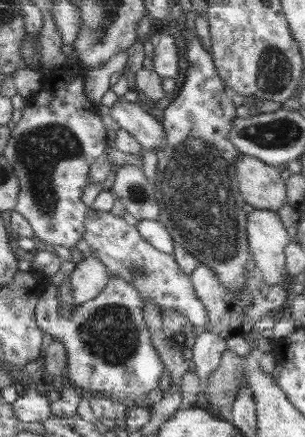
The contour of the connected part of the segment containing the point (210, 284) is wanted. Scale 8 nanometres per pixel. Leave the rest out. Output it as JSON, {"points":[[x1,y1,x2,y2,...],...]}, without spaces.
{"points":[[198,264,189,274,195,295,205,305,206,317,208,317,206,331,223,339,228,339,230,336,242,337,262,316,266,314,271,316,283,309,288,294,285,284,266,285,251,264,247,265,247,269,249,272,238,291,230,291,228,287,220,285,216,273,204,264]]}

